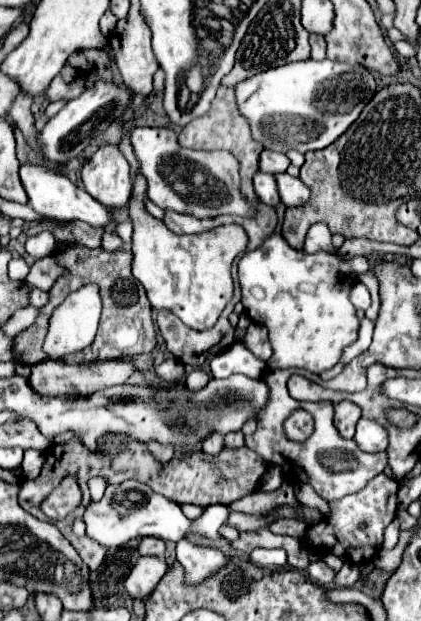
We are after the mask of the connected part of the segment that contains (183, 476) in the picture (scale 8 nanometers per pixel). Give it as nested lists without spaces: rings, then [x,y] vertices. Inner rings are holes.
[[[107,434],[107,436],[99,438],[99,450],[101,452],[91,452],[79,440],[71,440],[65,444],[51,444],[51,448],[47,450],[47,458],[45,458],[41,474],[35,480],[25,478],[19,482],[21,508],[35,516],[35,504],[33,504],[35,498],[41,498],[43,492],[57,486],[59,480],[67,474],[77,476],[77,482],[83,490],[83,502],[79,508],[83,508],[83,510],[87,510],[87,506],[91,502],[87,482],[97,476],[107,478],[107,484],[121,484],[123,480],[135,478],[139,482],[145,482],[147,486],[151,486],[155,492],[175,500],[177,504],[189,502],[189,504],[195,504],[201,508],[211,506],[211,504],[231,504],[233,500],[243,498],[249,492],[255,492],[259,488],[259,482],[261,482],[265,470],[267,470],[265,460],[245,446],[231,449],[225,445],[216,456],[211,456],[203,450],[197,450],[197,452],[189,452],[183,456],[173,456],[171,462],[161,462],[147,450],[147,444],[143,444],[127,434]],[[55,454],[59,454],[57,462],[53,462]],[[215,462],[217,462],[217,472],[215,472]]]

